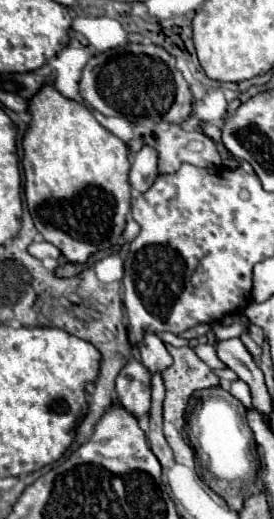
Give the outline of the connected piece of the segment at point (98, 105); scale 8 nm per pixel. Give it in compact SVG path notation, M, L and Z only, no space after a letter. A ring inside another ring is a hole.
M127 43L117 49L109 49L93 57L79 83L81 97L103 115L123 117L131 123L157 123L167 121L183 125L191 115L193 95L183 77L175 67L175 57L169 55L161 45Z

